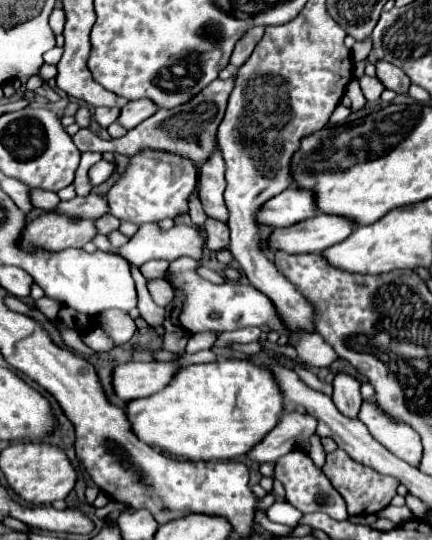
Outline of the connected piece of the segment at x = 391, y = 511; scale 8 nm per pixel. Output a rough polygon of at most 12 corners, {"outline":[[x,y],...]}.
{"outline":[[387,506],[377,518],[387,518],[395,524],[411,520],[407,506]]}

